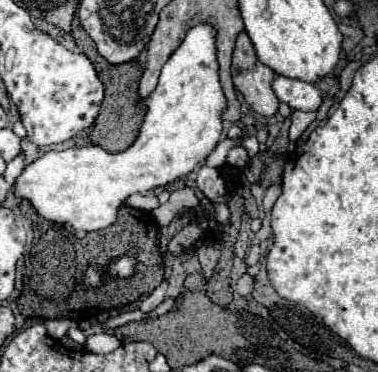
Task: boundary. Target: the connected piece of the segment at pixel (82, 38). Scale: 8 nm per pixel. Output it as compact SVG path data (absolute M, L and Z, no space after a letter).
M78 18L72 24L72 36L76 38L76 44L80 46L80 50L94 62L94 68L98 70L98 76L102 78L102 82L106 86L106 98L104 98L100 116L96 118L96 124L88 132L90 140L92 140L92 144L96 144L96 146L100 146L108 152L122 152L128 146L132 146L134 140L138 138L138 132L140 132L140 126L142 126L142 120L144 120L144 114L146 114L146 104L138 94L138 80L142 76L142 66L138 62L126 62L126 64L118 64L118 66L108 64L98 54L94 40L80 26Z

